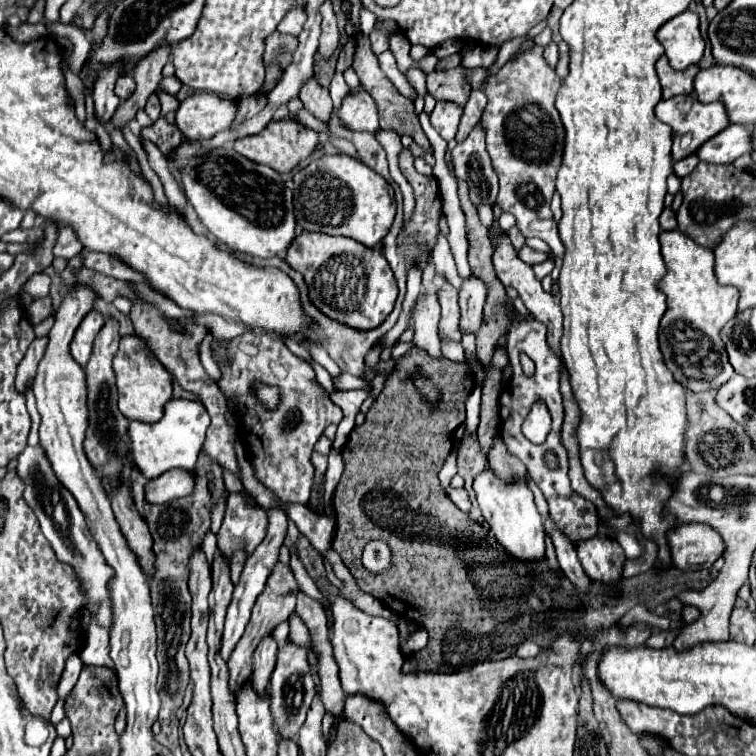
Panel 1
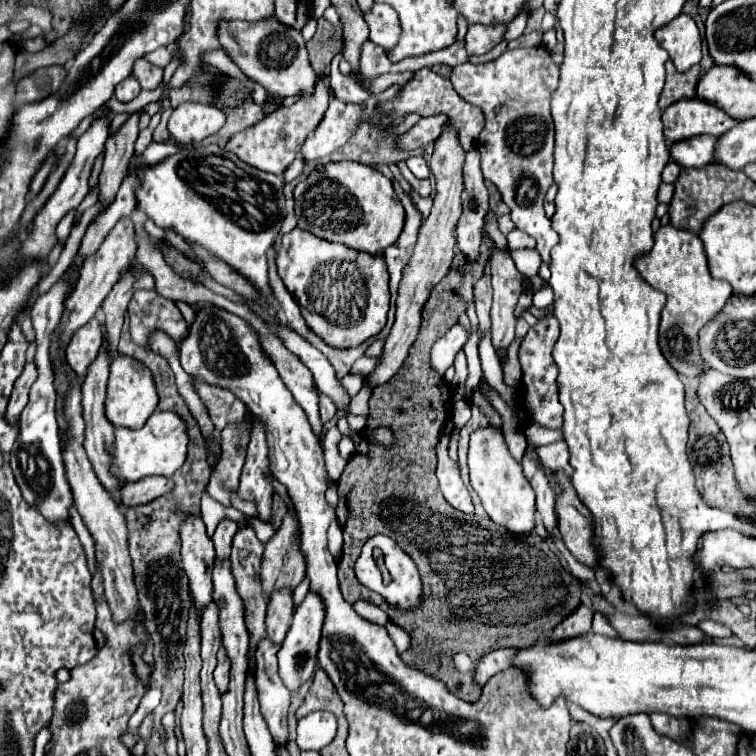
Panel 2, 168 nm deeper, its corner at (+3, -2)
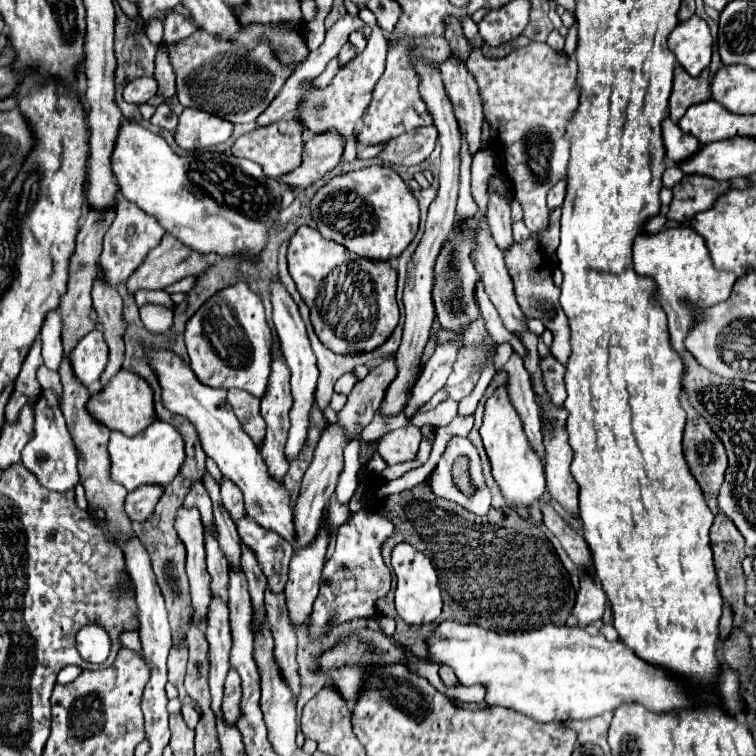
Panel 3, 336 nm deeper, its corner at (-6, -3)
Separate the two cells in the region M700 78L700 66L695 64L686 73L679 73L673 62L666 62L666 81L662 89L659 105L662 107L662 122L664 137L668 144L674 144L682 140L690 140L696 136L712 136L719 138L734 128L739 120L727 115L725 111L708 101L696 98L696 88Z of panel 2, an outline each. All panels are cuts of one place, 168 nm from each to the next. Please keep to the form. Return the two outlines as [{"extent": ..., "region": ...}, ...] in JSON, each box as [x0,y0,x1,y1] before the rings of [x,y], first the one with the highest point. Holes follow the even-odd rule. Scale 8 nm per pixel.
[{"extent":[659,62,700,110],"region":[[[666,62],[666,81],[662,89],[659,105],[665,110],[680,99],[696,98],[696,88],[700,78],[700,66],[695,64],[686,73],[679,73],[673,62]]]},{"extent":[662,98,739,145],"region":[[[692,98],[680,99],[669,105],[663,111],[662,122],[664,137],[670,145],[696,136],[719,138],[734,128],[739,120],[711,102]]]}]

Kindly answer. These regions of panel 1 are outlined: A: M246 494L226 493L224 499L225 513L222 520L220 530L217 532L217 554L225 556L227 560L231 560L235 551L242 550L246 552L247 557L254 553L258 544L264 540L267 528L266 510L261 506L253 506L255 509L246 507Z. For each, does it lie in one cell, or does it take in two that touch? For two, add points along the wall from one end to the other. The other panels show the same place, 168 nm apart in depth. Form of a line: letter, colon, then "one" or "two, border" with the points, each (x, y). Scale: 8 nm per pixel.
A: one

